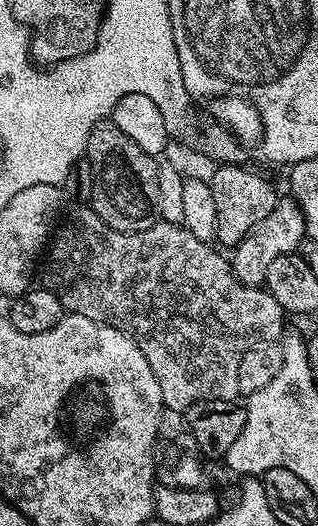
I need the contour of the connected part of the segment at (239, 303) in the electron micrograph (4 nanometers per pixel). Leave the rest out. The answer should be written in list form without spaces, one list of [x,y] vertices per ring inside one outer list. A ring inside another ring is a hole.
[[[78,205],[73,210],[74,212],[70,216],[67,214],[59,222],[44,252],[44,266],[40,271],[40,279],[42,275],[41,282],[52,293],[56,293],[56,297],[60,297],[60,305],[63,312],[79,315],[80,317],[88,317],[97,323],[115,327],[120,333],[127,335],[140,349],[140,353],[144,353],[148,365],[152,365],[152,373],[160,385],[160,397],[162,398],[163,407],[176,409],[184,413],[189,407],[196,405],[200,401],[235,402],[240,395],[240,381],[238,380],[240,357],[244,357],[244,353],[248,353],[248,349],[257,343],[279,342],[287,330],[286,319],[288,320],[288,315],[287,312],[283,311],[280,301],[276,301],[276,297],[272,297],[272,293],[261,286],[249,287],[241,283],[231,267],[231,260],[226,255],[224,257],[220,252],[213,251],[212,248],[214,247],[209,242],[194,237],[182,223],[163,223],[159,221],[156,225],[152,225],[152,229],[117,231],[104,222],[88,205]]]

